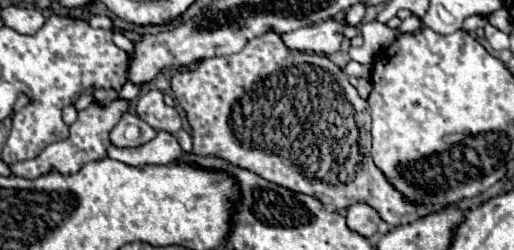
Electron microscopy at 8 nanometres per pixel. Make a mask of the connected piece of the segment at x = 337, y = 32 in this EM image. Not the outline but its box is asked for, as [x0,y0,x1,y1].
[280,19,344,53]

